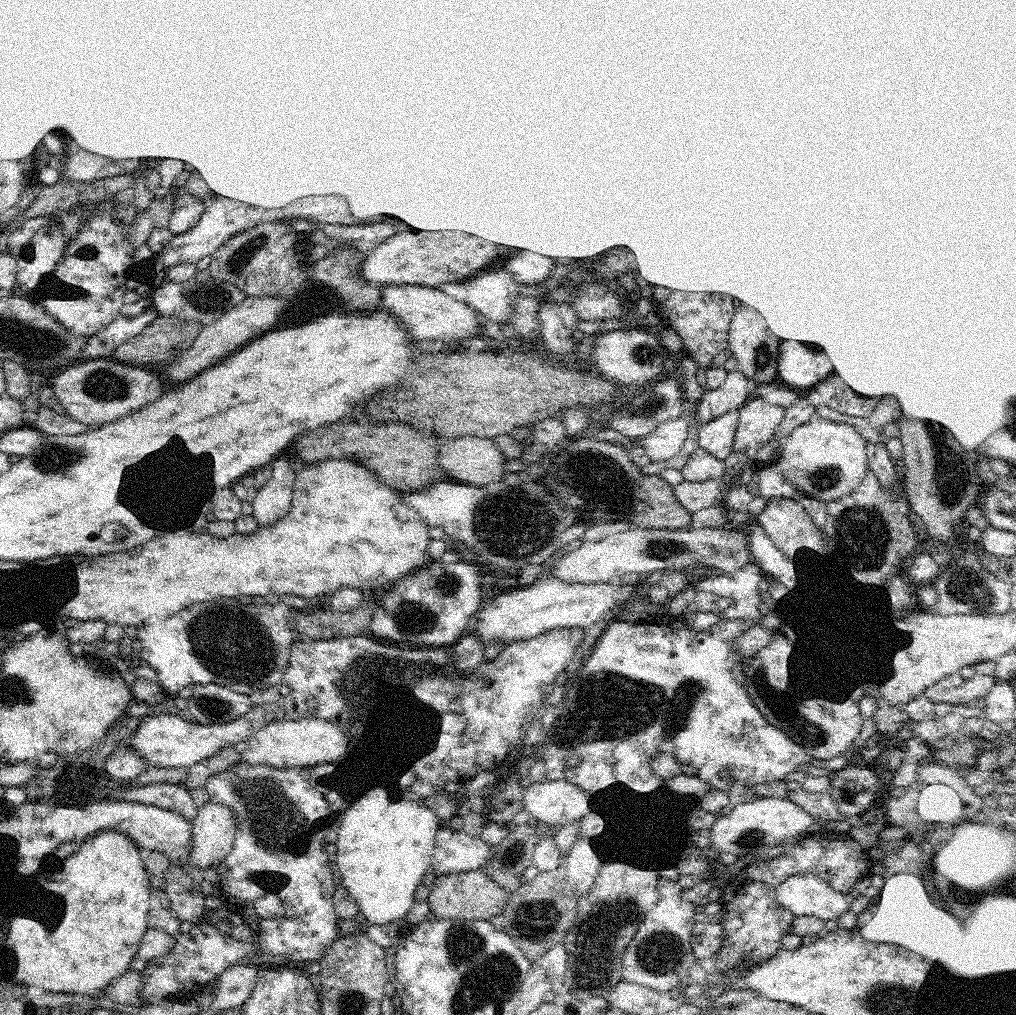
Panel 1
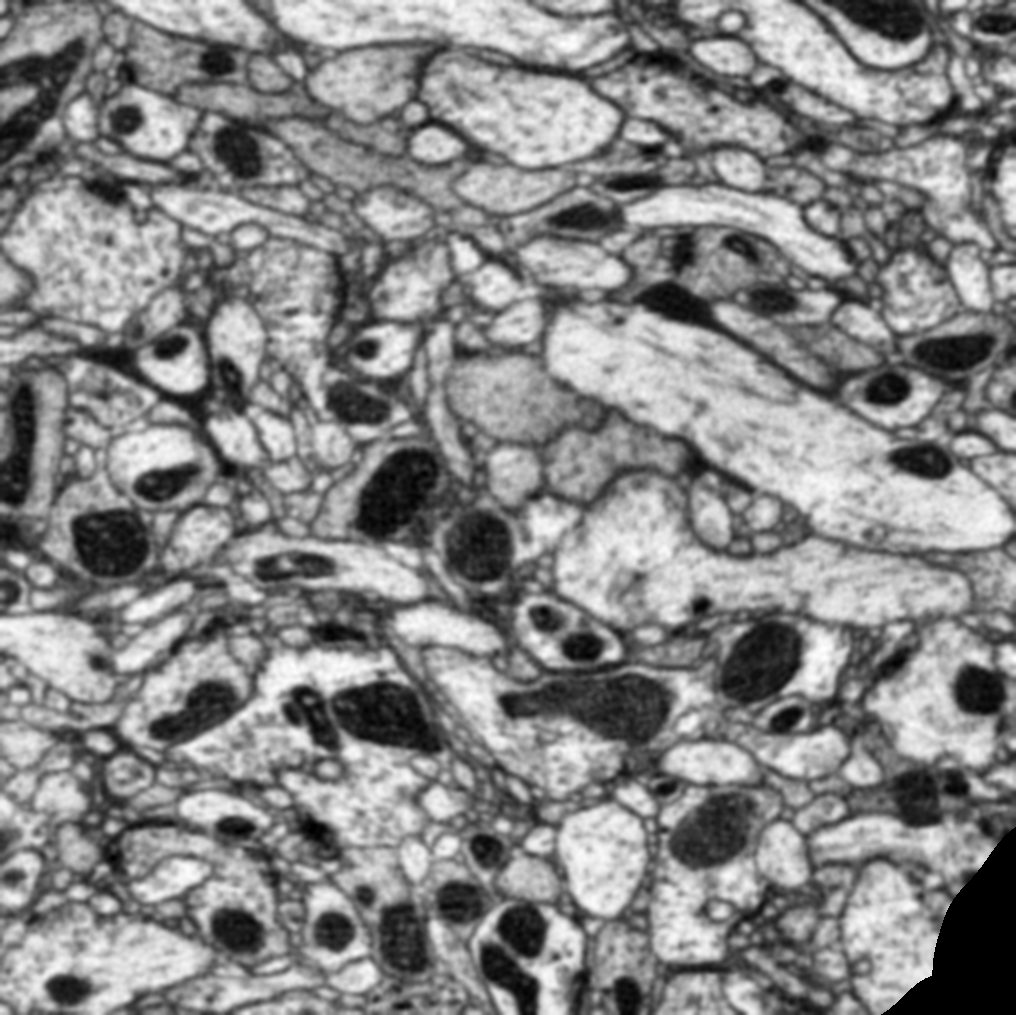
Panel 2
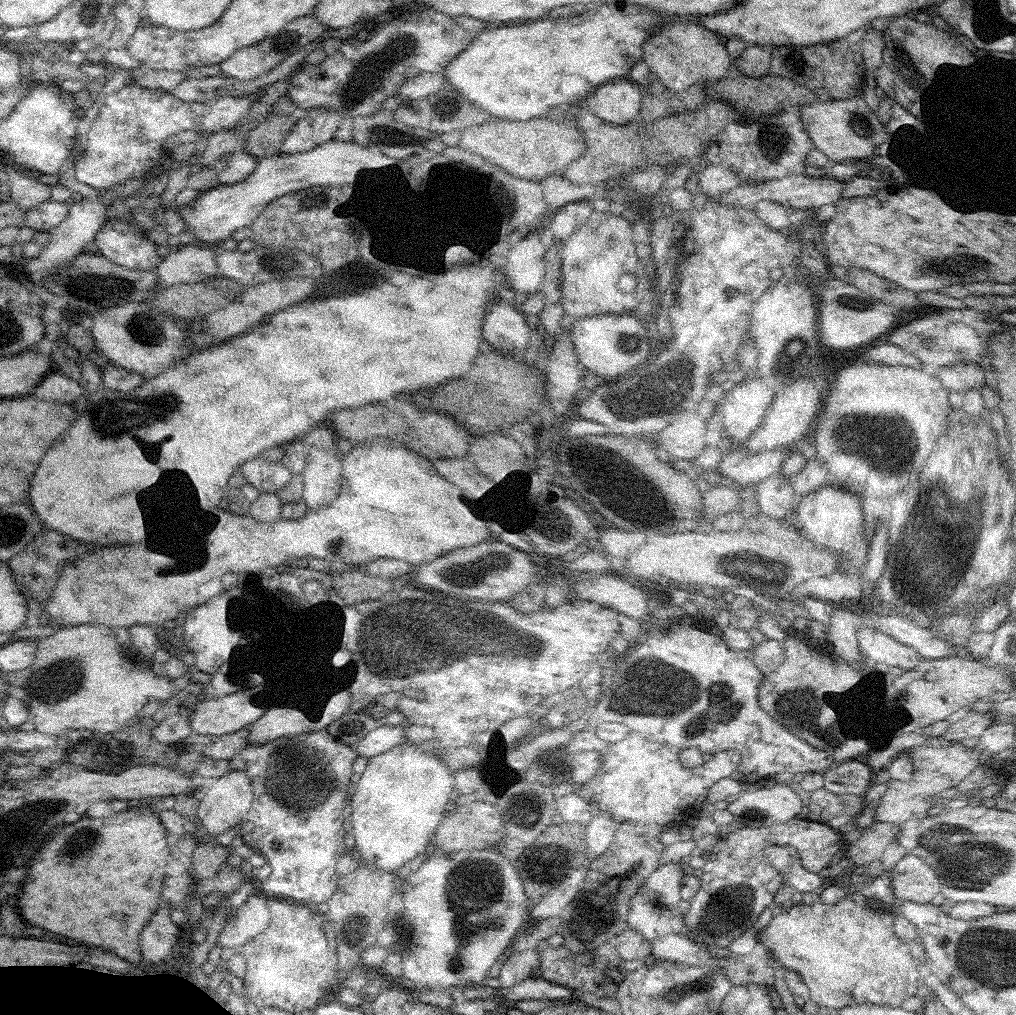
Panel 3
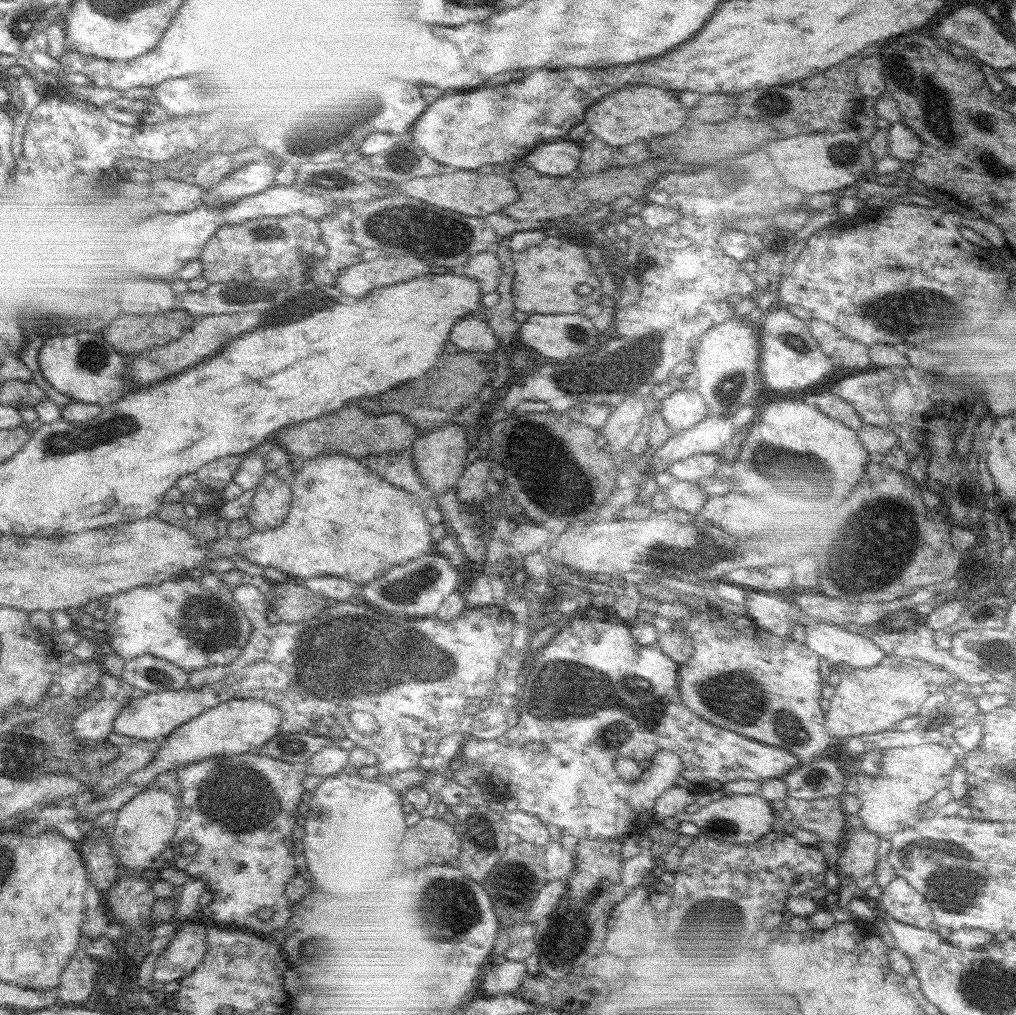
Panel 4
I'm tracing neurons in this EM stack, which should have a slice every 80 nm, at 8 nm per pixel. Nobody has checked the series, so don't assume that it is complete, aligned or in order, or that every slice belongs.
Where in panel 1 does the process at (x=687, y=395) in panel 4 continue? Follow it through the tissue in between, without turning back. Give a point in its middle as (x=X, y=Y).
(x=719, y=438)

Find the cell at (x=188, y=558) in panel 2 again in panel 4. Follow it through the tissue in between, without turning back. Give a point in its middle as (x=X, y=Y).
(x=739, y=516)

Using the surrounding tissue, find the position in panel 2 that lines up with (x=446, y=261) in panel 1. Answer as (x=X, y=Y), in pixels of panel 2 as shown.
(x=537, y=264)

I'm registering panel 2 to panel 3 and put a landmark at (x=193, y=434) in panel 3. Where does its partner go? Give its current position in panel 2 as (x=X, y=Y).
(x=838, y=474)

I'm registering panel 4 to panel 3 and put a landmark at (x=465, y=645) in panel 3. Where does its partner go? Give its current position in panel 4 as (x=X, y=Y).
(x=397, y=665)

